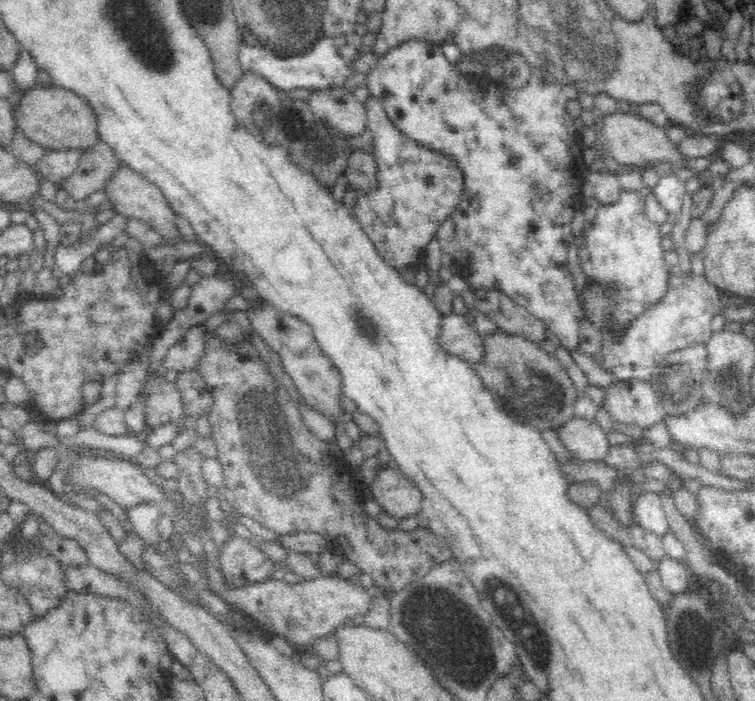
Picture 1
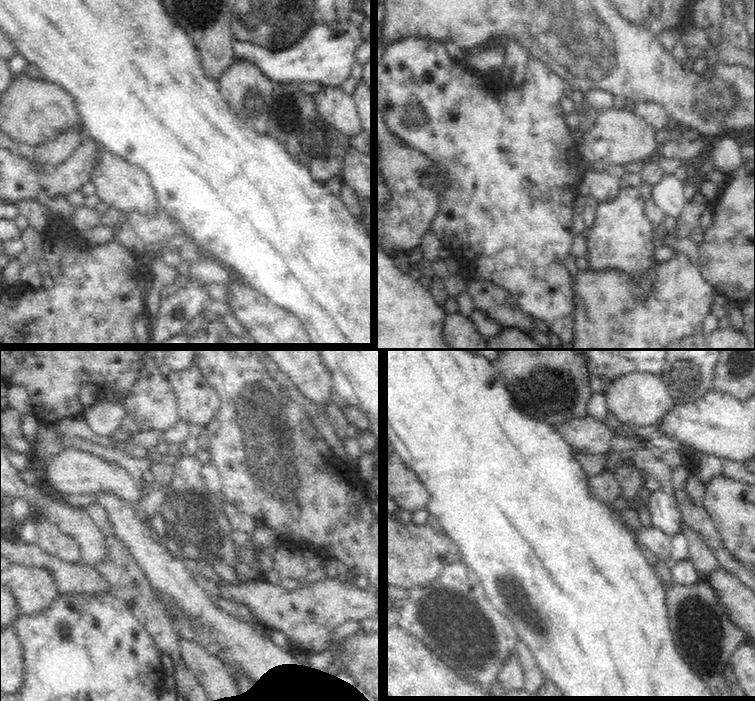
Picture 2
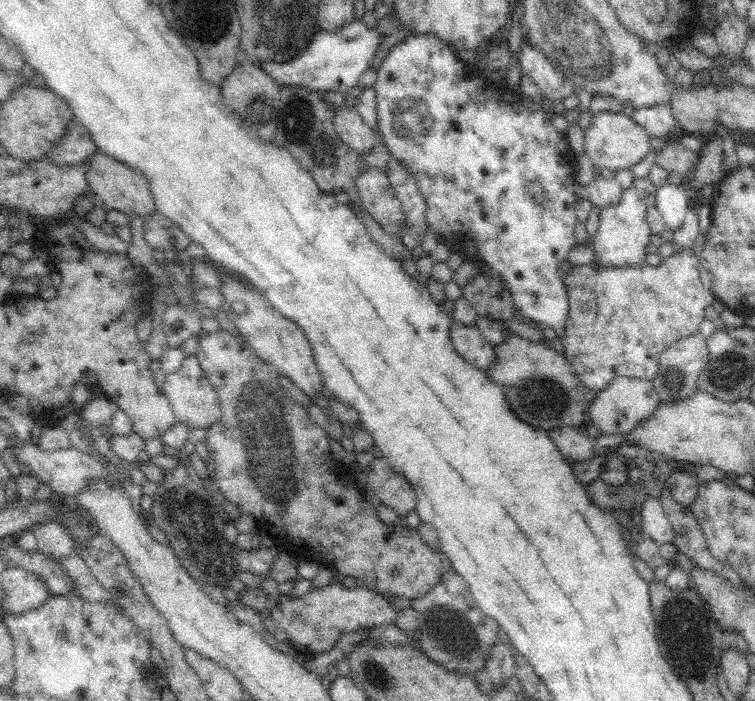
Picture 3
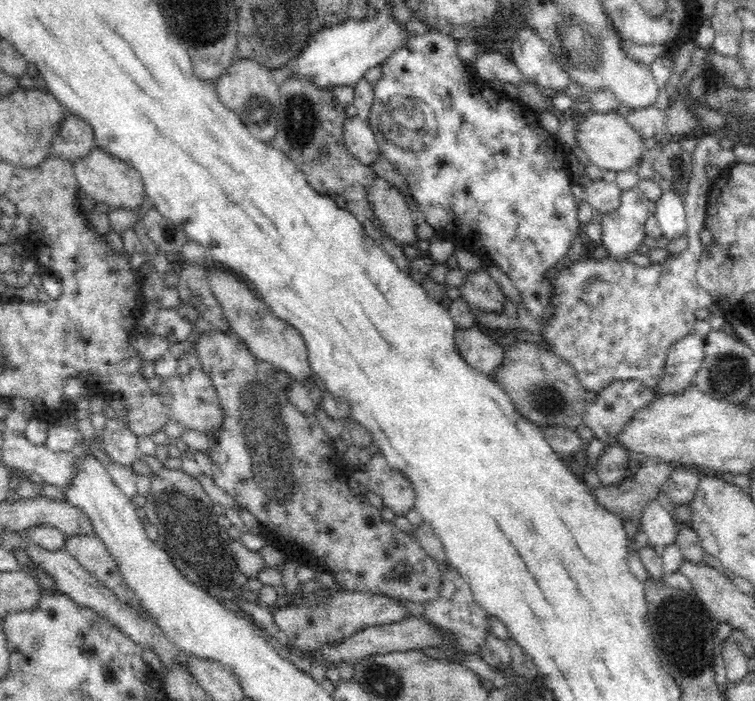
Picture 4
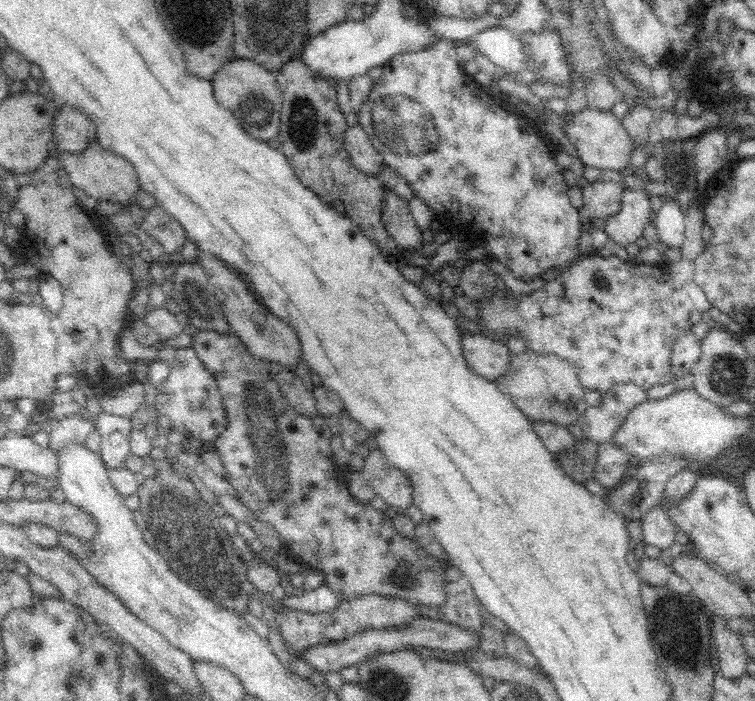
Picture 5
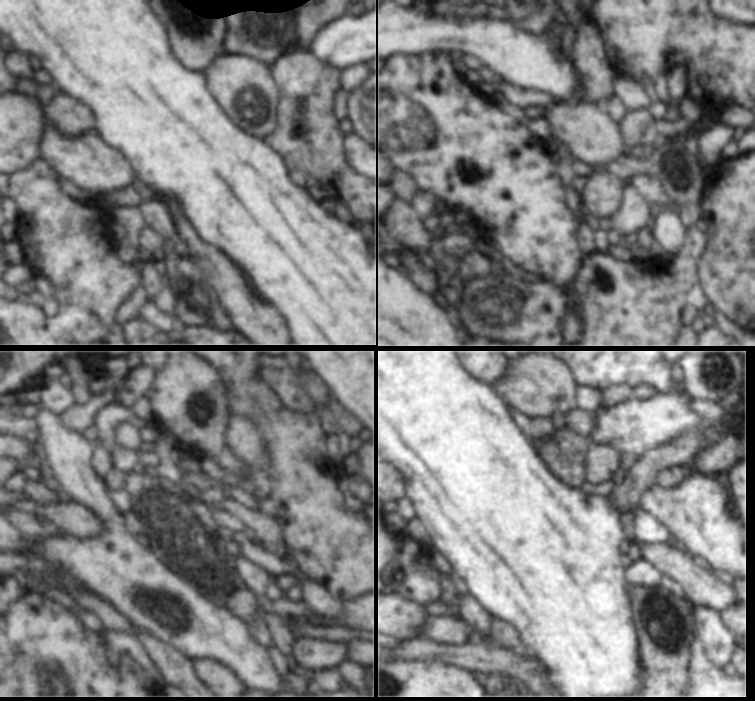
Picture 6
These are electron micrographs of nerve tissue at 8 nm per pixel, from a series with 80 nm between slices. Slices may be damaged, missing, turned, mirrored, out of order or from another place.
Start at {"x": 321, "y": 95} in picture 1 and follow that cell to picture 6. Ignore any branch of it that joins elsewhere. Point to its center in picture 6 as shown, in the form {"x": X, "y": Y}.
{"x": 363, "y": 156}

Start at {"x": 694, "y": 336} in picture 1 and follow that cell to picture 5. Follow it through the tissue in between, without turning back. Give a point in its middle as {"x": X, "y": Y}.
{"x": 616, "y": 322}

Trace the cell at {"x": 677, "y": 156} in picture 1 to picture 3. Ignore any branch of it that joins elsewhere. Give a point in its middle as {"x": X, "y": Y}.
{"x": 614, "y": 142}

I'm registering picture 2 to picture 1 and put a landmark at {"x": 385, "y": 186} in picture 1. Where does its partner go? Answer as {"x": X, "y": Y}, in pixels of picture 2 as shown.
{"x": 383, "y": 183}

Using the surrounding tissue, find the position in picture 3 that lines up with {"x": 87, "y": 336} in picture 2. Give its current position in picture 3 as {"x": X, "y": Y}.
{"x": 95, "y": 344}

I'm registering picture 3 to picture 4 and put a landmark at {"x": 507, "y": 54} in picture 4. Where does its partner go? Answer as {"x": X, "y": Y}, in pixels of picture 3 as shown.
{"x": 507, "y": 54}

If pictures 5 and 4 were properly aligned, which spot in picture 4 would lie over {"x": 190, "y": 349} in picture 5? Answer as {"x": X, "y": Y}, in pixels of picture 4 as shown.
{"x": 190, "y": 349}

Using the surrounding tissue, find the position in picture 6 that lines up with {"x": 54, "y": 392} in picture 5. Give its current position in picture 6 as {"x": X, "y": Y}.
{"x": 50, "y": 387}

